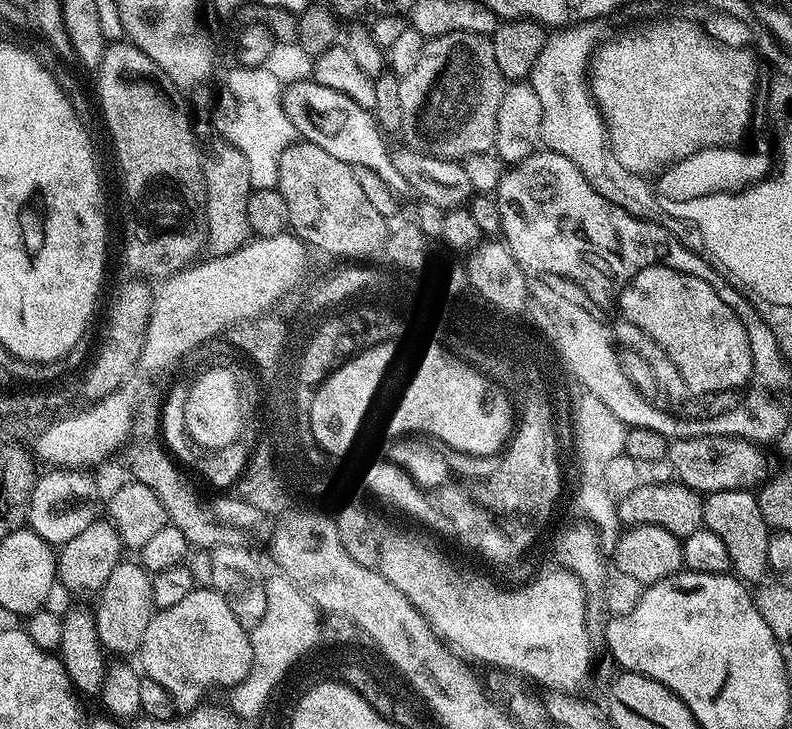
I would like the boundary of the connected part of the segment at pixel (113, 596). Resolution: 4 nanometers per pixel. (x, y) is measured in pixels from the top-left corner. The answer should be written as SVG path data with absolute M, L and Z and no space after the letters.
M121 562L110 570L110 578L106 578L104 587L98 593L94 615L98 626L100 647L105 653L116 655L116 658L128 658L128 655L139 653L142 638L146 634L146 626L150 626L153 614L152 576L140 562L127 564Z

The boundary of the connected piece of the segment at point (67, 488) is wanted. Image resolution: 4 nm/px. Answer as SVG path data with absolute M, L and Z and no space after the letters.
M52 468L45 472L33 486L26 524L48 544L62 546L70 538L78 538L86 526L97 523L96 484L84 470Z

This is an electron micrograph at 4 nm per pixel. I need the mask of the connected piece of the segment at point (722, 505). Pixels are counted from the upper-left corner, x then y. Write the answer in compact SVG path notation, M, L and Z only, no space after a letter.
M726 488L710 492L703 497L702 507L703 527L709 528L714 534L718 534L718 538L722 538L722 543L730 554L732 572L741 581L752 586L767 581L770 576L767 560L770 529L762 518L757 493L746 488Z

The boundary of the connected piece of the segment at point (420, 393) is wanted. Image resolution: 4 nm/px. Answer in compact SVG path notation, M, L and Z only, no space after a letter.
M437 361L428 364L425 368L420 368L420 372L416 374L416 386L410 386L411 398L412 398L412 408L420 408L420 413L422 414L422 422L420 423L422 426L427 428L425 433L425 437L431 438L433 441L439 442L445 449L454 451L454 452L462 452L465 456L486 456L489 458L495 457L497 453L501 451L508 444L510 439L510 433L514 428L514 408L510 403L509 397L507 395L500 396L492 396L488 392L487 386L482 384L482 380L480 378L474 378L472 372L461 369L457 364L452 363L451 361Z

